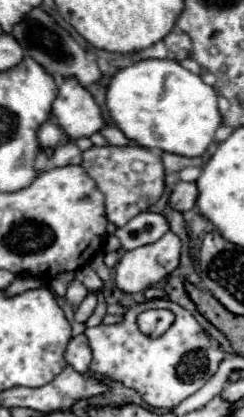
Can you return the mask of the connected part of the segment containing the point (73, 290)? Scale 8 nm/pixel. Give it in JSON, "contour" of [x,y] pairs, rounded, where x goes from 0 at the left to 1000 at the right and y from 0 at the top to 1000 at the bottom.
{"contour":[[[295,674],[287,683],[279,683],[279,698],[270,698],[270,722],[279,722],[279,731],[287,736],[320,736],[328,727],[336,727],[336,717],[361,707],[361,693],[328,679],[328,674]]]}

